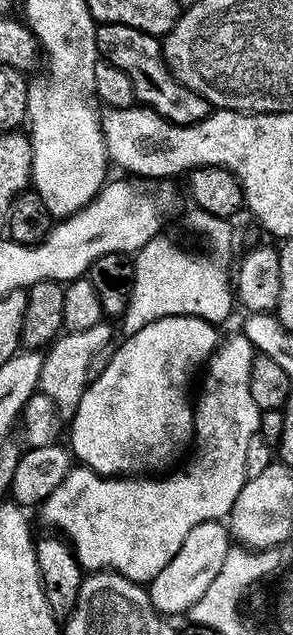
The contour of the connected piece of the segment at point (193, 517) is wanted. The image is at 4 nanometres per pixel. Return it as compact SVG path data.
M243 333L227 339L228 336L208 358L203 372L204 388L201 389L200 396L197 394L194 399L194 450L191 452L192 460L185 467L177 466L163 477L105 477L88 467L76 465L39 504L40 519L46 526L53 527L51 530L65 540L76 539L75 557L85 572L117 571L130 581L147 585L154 577L158 577L158 573L162 573L162 569L166 569L166 565L170 565L170 557L182 549L182 541L186 541L186 536L190 534L190 529L194 529L194 525L202 525L202 521L223 520L232 511L234 501L238 501L238 493L242 493L242 485L250 471L248 450L260 427L262 412L250 393L253 345Z

